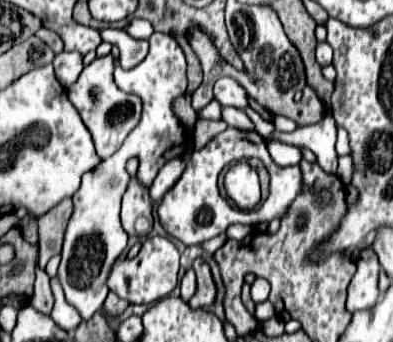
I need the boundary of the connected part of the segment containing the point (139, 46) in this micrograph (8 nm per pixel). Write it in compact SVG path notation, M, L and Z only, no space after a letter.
M107 30L107 32L101 32L101 34L105 36L107 42L111 42L111 44L115 44L119 48L119 52L121 52L119 66L123 70L135 68L147 56L147 48L149 48L147 40L137 40L137 38L129 36L123 30Z

